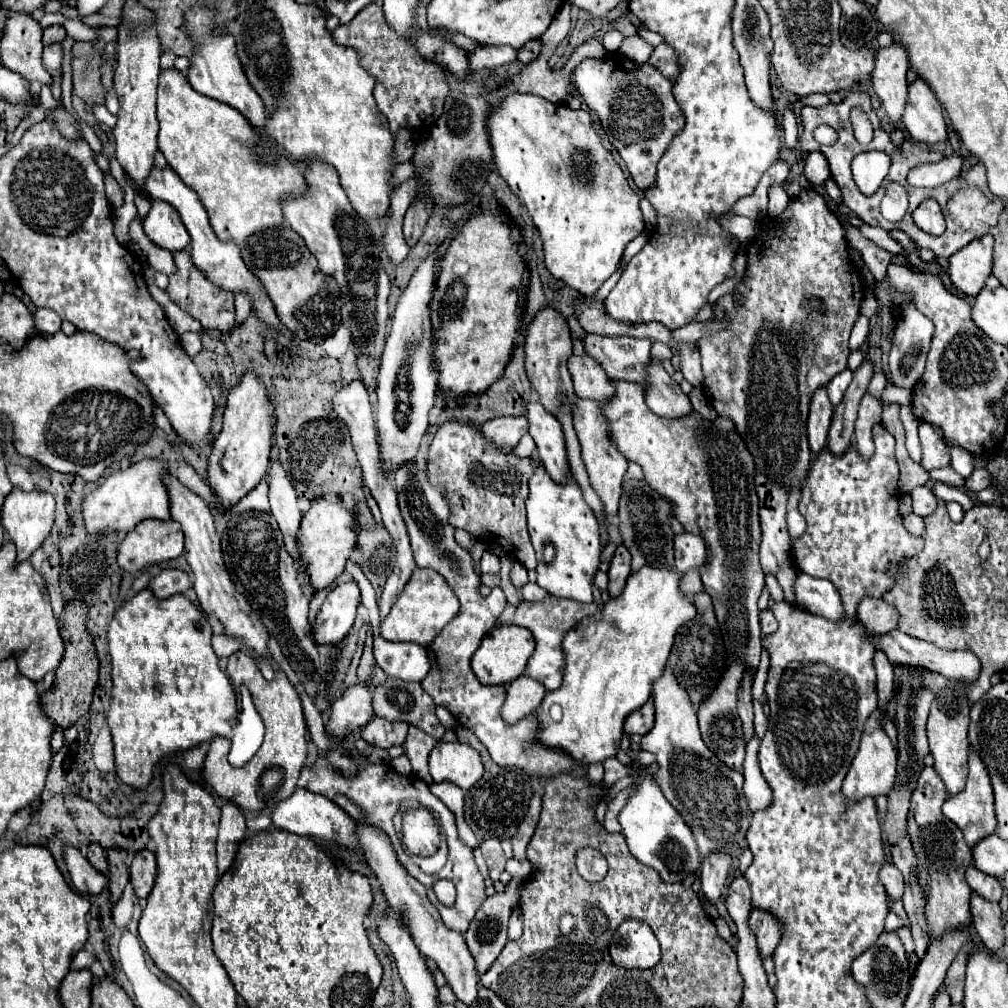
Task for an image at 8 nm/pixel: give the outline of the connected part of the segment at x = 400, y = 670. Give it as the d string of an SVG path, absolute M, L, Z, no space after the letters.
M377 635L373 653L377 665L395 679L423 681L431 669L427 649L417 643L389 643Z

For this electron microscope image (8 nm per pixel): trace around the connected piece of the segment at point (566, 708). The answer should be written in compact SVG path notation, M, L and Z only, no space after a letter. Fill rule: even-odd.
M641 567L637 573L631 573L623 593L615 599L609 599L603 609L589 621L585 617L577 627L573 627L561 643L565 653L565 671L563 683L557 691L549 691L537 709L537 719L541 723L541 731L537 733L537 741L549 749L561 749L571 755L579 765L603 763L609 757L615 757L623 737L623 721L629 713L641 707L651 697L651 685L665 669L667 657L671 653L673 635L681 627L681 623L693 619L695 607L693 603L679 591L679 573L669 569L653 569ZM551 705L559 705L563 715L559 721L551 719Z

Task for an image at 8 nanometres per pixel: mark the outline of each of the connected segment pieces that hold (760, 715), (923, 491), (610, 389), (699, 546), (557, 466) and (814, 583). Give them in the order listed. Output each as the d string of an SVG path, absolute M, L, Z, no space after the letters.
M755 701L755 731L757 731L757 737L759 741L763 739L765 735L765 713L763 713L763 707L761 707L761 701Z
M921 485L921 487L915 487L911 493L909 493L911 501L913 501L913 513L919 515L919 517L927 517L931 515L935 509L937 509L937 497L935 493L931 491L929 485Z
M573 355L567 367L573 377L575 393L581 399L595 399L599 403L607 403L615 395L613 381L601 369L601 365L595 359L591 359L589 355L583 355L583 357Z
M679 533L673 537L675 549L675 567L679 573L689 569L699 569L705 563L705 541L693 533Z
M525 401L523 405L527 409L525 417L529 421L529 435L537 445L541 463L555 481L565 481L571 471L559 421L549 411L545 411L539 401Z
M801 573L795 579L793 593L795 593L795 603L805 611L811 611L815 615L833 621L841 621L845 617L837 589L827 579L815 579Z

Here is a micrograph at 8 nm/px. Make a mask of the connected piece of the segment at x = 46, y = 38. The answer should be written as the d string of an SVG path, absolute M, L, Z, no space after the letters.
M51 25L51 27L47 27L47 29L43 31L43 43L45 43L45 45L61 43L65 37L67 37L67 33L65 33L65 29L63 29L61 25Z

